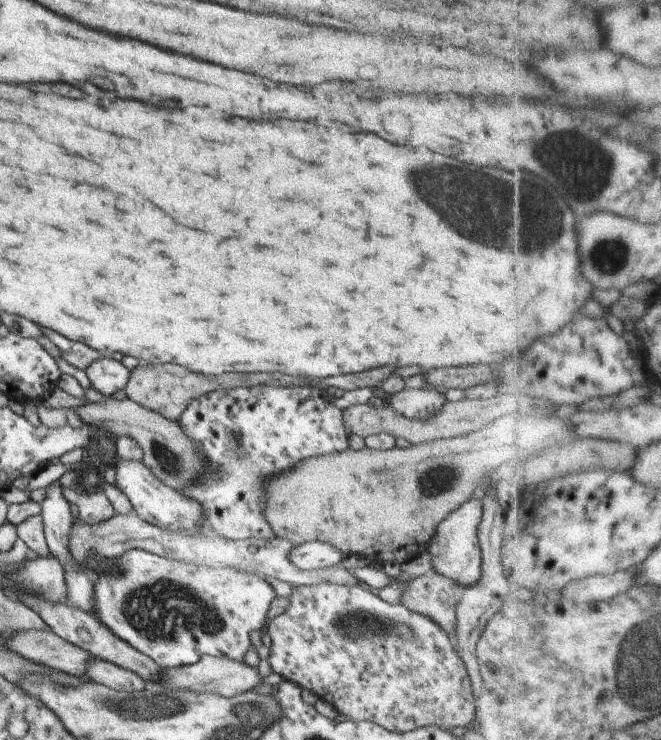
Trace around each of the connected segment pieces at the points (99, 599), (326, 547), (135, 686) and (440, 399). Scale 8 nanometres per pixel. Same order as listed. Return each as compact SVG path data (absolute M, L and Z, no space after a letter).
M131 549L124 552L113 561L113 564L115 564L115 566L113 566L109 572L101 572L93 583L93 604L95 604L95 610L91 612L91 615L101 622L111 634L119 638L119 640L127 643L131 648L137 650L137 652L148 656L160 669L184 667L197 662L203 655L217 658L223 656L231 660L236 660L237 662L241 661L245 652L252 646L251 642L249 642L249 634L251 634L253 630L264 630L267 622L265 612L267 612L267 608L269 608L269 602L276 596L271 586L267 584L263 578L258 578L253 574L236 571L235 569L227 567L213 568L196 565L194 563L186 563L184 561L160 557L141 549Z
M307 541L294 545L289 560L299 570L325 570L339 564L343 555L334 546L324 541Z
M94 657L87 660L84 678L127 694L135 693L146 686L144 680L133 672Z
M433 387L407 388L391 394L389 405L393 412L405 418L427 418L445 402L443 392Z

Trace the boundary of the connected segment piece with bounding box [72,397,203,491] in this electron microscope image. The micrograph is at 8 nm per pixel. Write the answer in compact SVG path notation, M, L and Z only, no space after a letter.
M127 397L120 400L105 398L93 404L86 401L82 406L72 409L81 422L90 424L92 428L107 430L116 438L131 437L141 447L141 462L144 466L155 478L173 490L180 491L181 488L189 486L203 472L203 460L197 454L191 438L187 438L187 434L183 434L183 430L179 428L178 420L167 420L163 414L143 408Z

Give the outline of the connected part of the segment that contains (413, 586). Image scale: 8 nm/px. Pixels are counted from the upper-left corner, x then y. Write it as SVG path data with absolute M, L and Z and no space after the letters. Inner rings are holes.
M384 563L382 572L389 578L390 584L397 582L397 584L403 586L403 592L401 592L401 598L399 598L399 600L403 606L407 606L407 610L431 618L431 622L435 622L445 634L449 634L454 643L456 608L460 587L453 582L453 578L445 578L445 576L428 573L421 575L420 577L411 578L411 580L407 580L407 582L403 582L403 580L397 580L397 576L402 573L398 570L398 563Z

